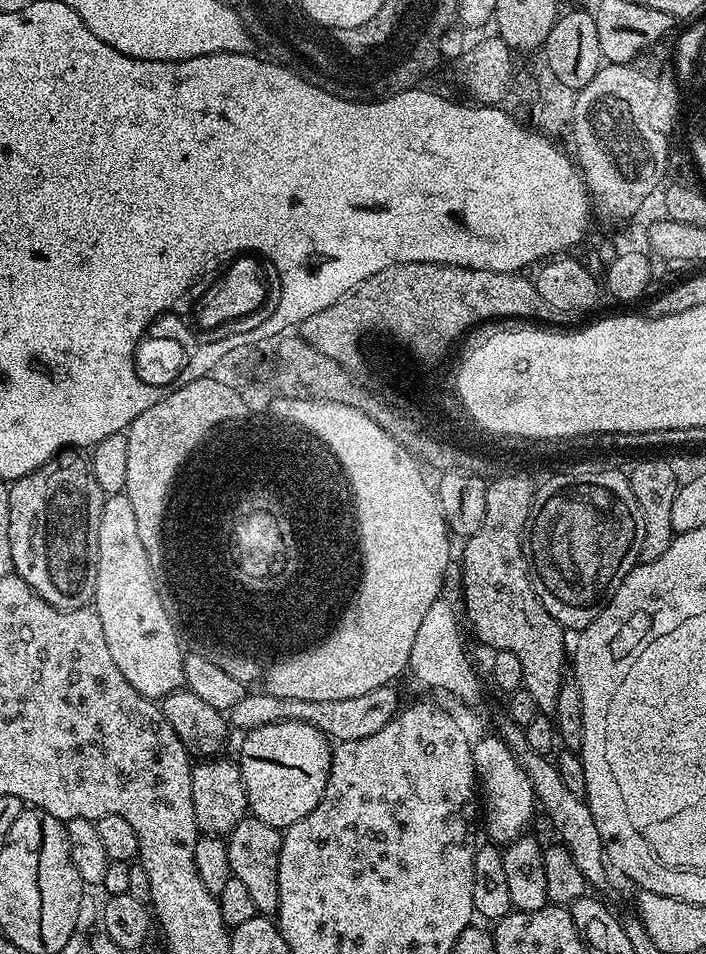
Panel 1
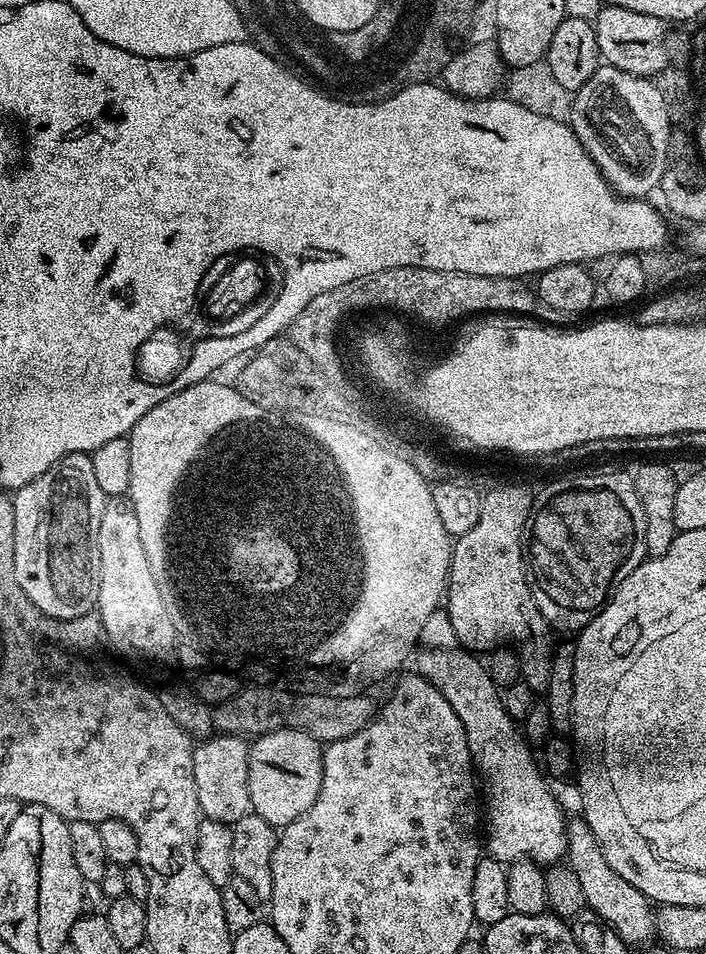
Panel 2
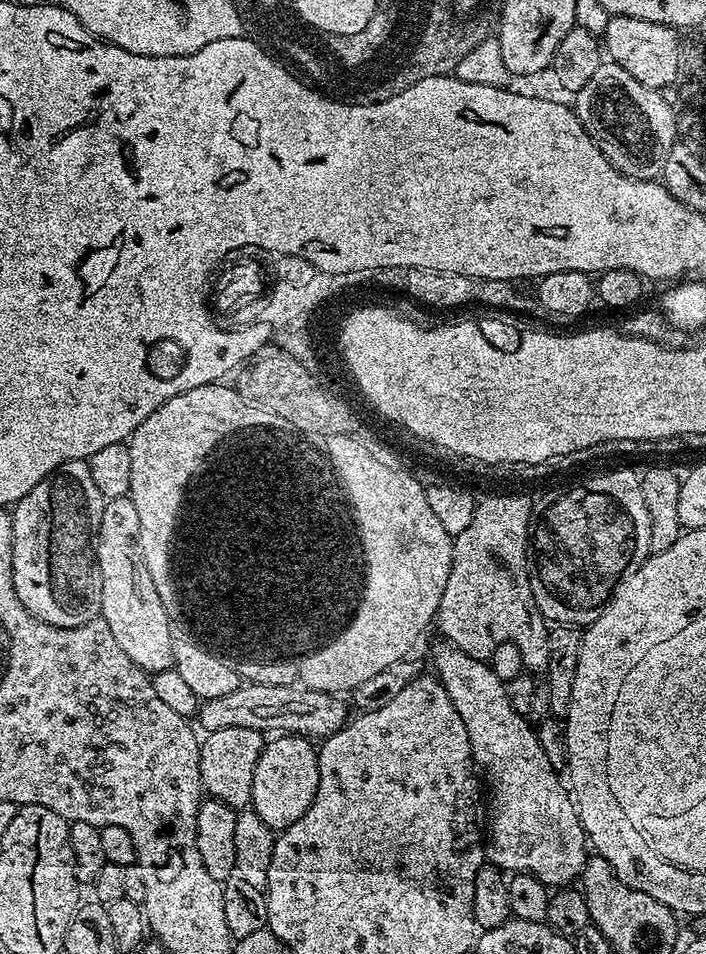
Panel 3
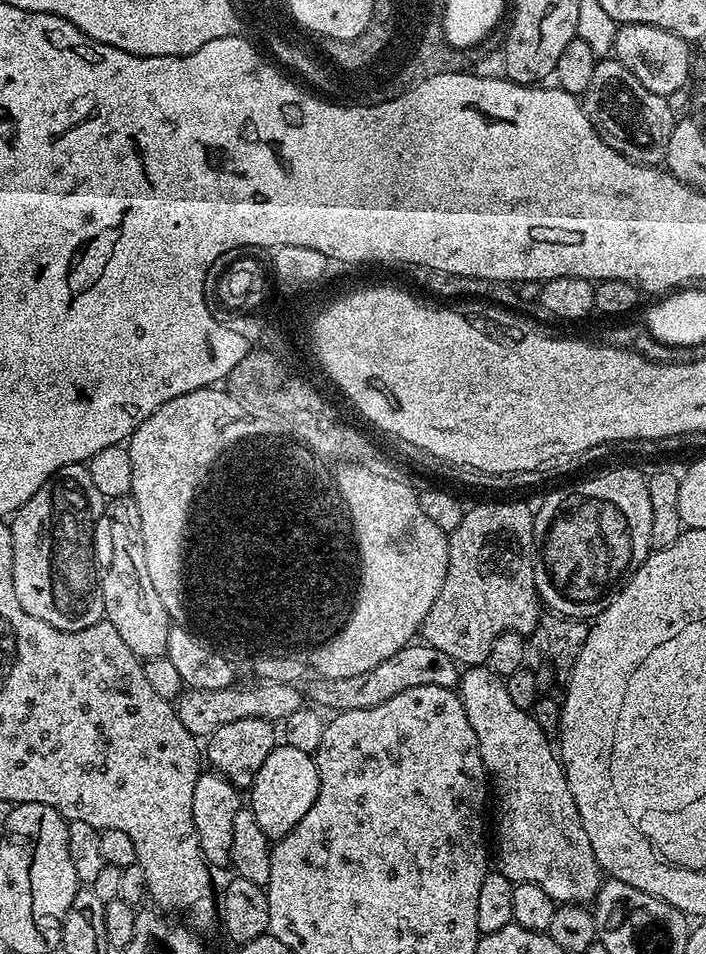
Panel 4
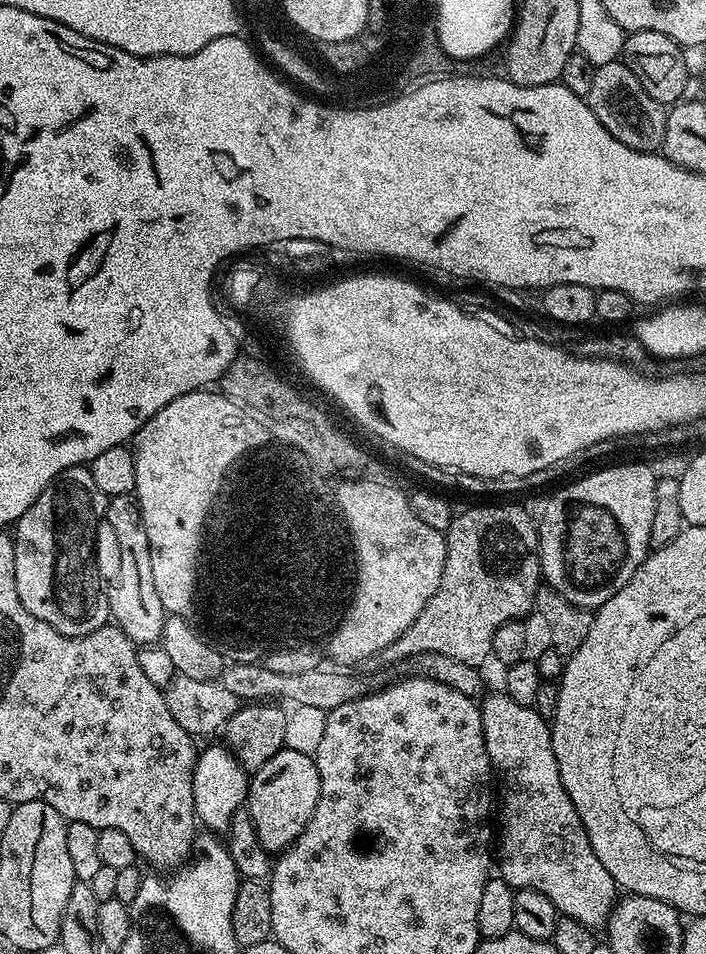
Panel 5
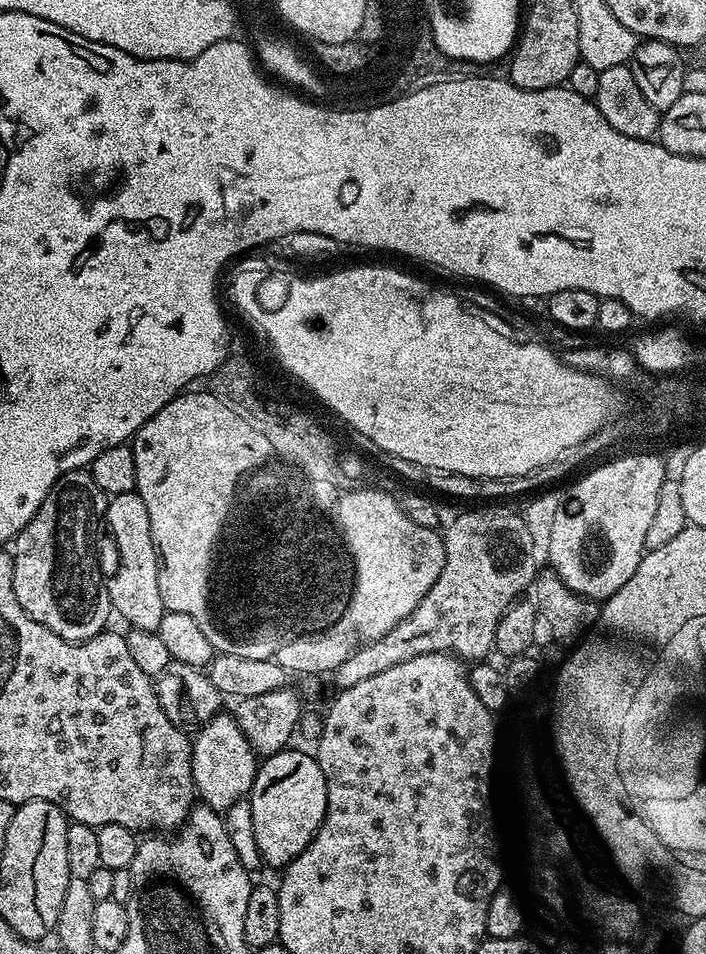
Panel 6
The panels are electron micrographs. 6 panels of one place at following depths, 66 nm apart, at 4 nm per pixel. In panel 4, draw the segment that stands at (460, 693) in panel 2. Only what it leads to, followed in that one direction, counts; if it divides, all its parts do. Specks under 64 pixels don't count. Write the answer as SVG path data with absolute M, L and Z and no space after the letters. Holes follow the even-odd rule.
M468 666L460 673L458 685L458 695L462 706L466 710L466 718L470 722L470 726L476 735L478 751L484 763L485 773L494 781L494 804L500 807L500 813L496 816L496 848L494 844L494 868L495 871L502 873L506 879L512 881L513 884L536 884L542 890L546 890L546 894L551 900L557 902L572 902L577 899L576 892L591 893L597 887L596 872L598 873L598 865L594 858L594 850L590 846L590 838L586 838L586 830L580 821L578 814L578 806L574 806L574 794L570 794L570 786L566 782L566 774L564 767L560 765L560 757L557 749L550 745L549 736L544 733L538 726L538 722L533 718L531 711L527 708L519 708L514 706L514 702L510 699L510 694L506 694L506 686L504 680L497 676L491 668L487 666Z

